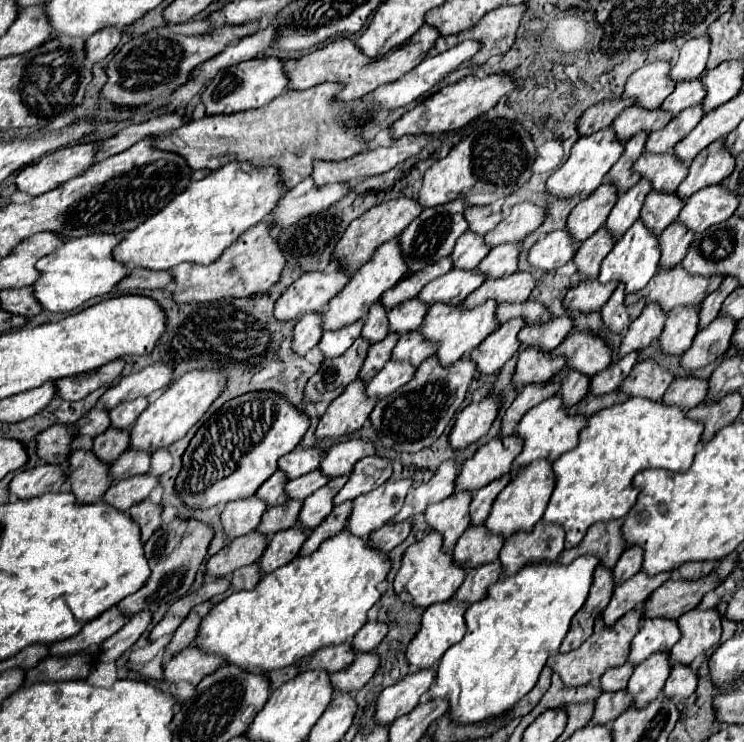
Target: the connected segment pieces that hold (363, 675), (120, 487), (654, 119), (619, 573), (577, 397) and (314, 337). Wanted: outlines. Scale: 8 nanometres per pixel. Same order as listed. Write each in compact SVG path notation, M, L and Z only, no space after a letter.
M362 652L356 656L356 660L348 668L342 668L340 672L332 674L332 684L336 686L338 692L360 690L372 678L378 666L380 666L378 654Z
M144 474L144 476L130 476L126 480L118 480L116 484L112 484L108 488L108 492L104 494L104 500L112 506L116 506L118 510L126 512L130 510L130 506L142 502L144 498L148 498L148 494L152 492L152 488L158 484L158 478L152 474Z
M630 106L630 108L622 110L622 114L614 120L614 130L616 130L620 140L628 140L640 130L648 130L648 132L660 130L671 119L672 116L666 114L662 108L646 110L646 108L640 108L640 106Z
M628 546L618 564L614 566L614 582L616 584L622 584L624 580L632 578L636 572L640 572L642 568L642 548L640 546Z
M568 368L562 374L562 388L560 388L558 394L566 400L564 404L570 408L588 394L588 386L590 386L590 378L586 374Z
M322 312L318 314L304 314L296 328L294 328L294 340L292 350L300 356L306 356L310 348L314 348L322 338Z

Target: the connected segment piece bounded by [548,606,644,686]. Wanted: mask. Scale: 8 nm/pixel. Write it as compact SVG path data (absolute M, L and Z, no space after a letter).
M638 606L634 610L630 610L628 614L624 614L614 626L606 626L602 622L602 618L596 620L594 624L594 634L576 650L568 652L568 654L556 654L554 658L548 660L550 668L554 672L560 674L562 682L566 686L584 686L584 684L590 684L590 682L596 682L600 680L600 676L608 670L608 668L614 668L614 666L620 666L622 662L628 660L628 650L630 650L630 642L632 638L638 634L640 630L640 622L642 622L642 612L644 608Z

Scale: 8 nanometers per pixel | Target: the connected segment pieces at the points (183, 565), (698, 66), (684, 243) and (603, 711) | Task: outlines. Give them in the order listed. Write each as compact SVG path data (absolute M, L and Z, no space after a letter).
M174 518L168 526L158 528L152 534L152 538L144 544L146 560L150 564L152 574L150 574L148 582L138 592L126 596L118 604L118 608L130 618L130 616L138 614L140 610L156 610L164 602L176 602L178 598L182 598L196 580L196 574L208 552L212 536L214 536L212 526L208 526L200 520L194 520L194 518L190 518L190 520Z
M704 34L702 38L692 38L690 42L686 42L682 46L680 56L674 62L670 76L676 82L698 78L704 72L704 68L706 68L708 54L710 54L710 36Z
M672 222L660 236L660 248L662 248L660 264L664 268L678 266L686 256L686 250L690 248L692 240L694 240L692 230L686 230L686 226L682 226L680 222Z
M620 690L620 692L604 692L596 700L596 712L594 712L592 722L594 724L608 724L628 708L630 708L630 698L626 698L624 690Z

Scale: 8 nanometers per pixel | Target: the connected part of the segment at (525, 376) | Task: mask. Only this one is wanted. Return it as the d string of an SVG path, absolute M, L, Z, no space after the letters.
M526 348L518 356L518 364L514 372L514 386L524 388L526 384L532 384L532 382L546 382L564 366L566 366L564 358L550 358L550 354L538 348Z

